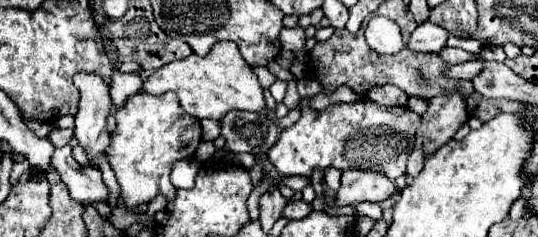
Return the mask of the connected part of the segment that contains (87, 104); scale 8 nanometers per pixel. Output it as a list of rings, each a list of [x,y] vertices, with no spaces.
[[[89,73],[75,75],[75,85],[81,91],[79,111],[75,115],[75,137],[87,151],[89,167],[97,167],[95,159],[105,157],[111,145],[111,133],[105,127],[105,117],[111,111],[109,85]]]

